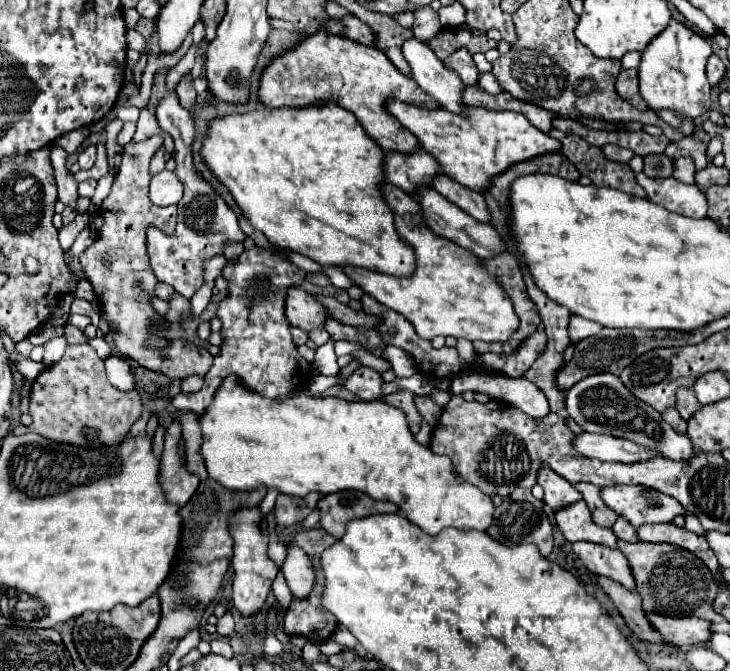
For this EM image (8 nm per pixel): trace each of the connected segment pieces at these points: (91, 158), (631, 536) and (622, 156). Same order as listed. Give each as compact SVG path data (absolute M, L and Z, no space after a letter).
M88 145L88 147L78 155L80 169L92 169L94 161L96 161L96 147L94 147L94 145Z
M618 517L618 519L616 519L616 523L612 525L612 531L614 531L616 537L622 539L622 541L630 541L630 543L636 543L636 541L638 541L636 529L634 529L624 517Z
M606 145L606 147L602 147L602 153L604 153L608 159L620 161L620 163L628 163L628 161L634 157L632 151L622 149L622 147L616 147L616 145Z

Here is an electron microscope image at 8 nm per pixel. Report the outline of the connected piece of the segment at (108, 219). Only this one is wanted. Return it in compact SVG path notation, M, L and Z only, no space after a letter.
M150 137L146 141L134 143L130 141L128 145L124 145L124 157L122 157L122 165L120 171L114 177L112 183L112 191L110 195L104 199L104 203L100 205L100 217L102 217L102 225L98 227L98 237L96 241L80 255L80 265L84 269L86 279L92 283L96 299L102 307L102 311L108 317L108 325L112 327L112 337L114 337L114 349L122 355L128 357L132 361L136 361L138 365L150 369L150 371L158 371L170 379L186 379L190 375L206 375L208 367L212 365L212 353L202 353L202 347L190 343L188 339L168 339L168 345L162 349L156 347L148 347L148 339L154 337L152 327L156 327L158 323L154 321L158 317L156 309L152 307L152 297L154 297L154 287L160 283L156 279L156 275L152 273L150 267L150 259L148 259L148 251L146 251L146 235L134 235L138 229L144 229L146 225L156 225L158 229L162 229L166 235L172 235L174 225L176 225L176 205L168 205L168 207L158 207L150 201L148 197L148 185L150 185L150 159L154 155L154 151L162 145L162 137Z

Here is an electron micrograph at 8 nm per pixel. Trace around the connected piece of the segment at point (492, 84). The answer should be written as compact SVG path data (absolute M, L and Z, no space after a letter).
M488 73L488 75L480 75L480 79L478 79L478 85L480 85L484 91L488 91L488 93L494 93L494 95L502 91L500 83L496 81L496 77L494 77L492 73Z

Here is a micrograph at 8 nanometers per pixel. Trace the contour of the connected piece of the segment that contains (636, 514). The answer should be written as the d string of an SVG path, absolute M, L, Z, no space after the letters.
M644 485L602 487L600 497L612 511L624 515L634 527L640 527L642 523L668 523L676 515L686 513L676 499Z

